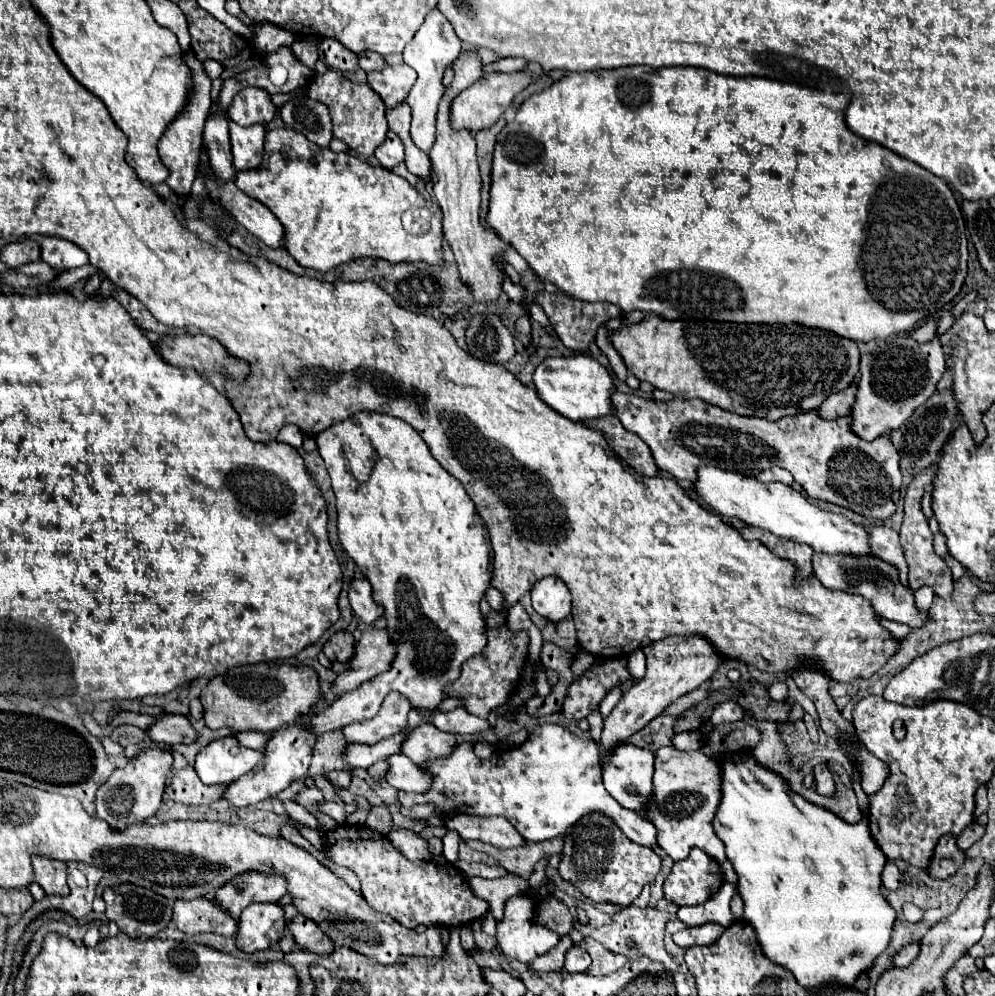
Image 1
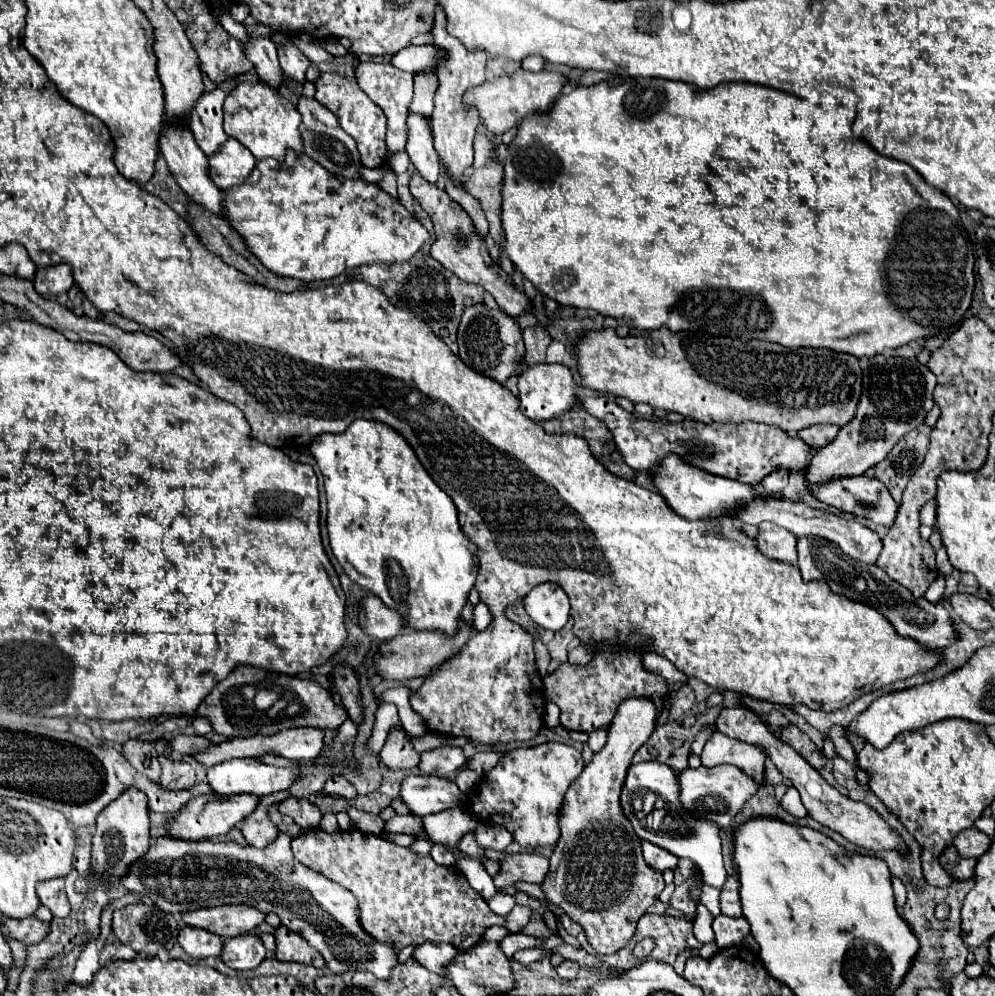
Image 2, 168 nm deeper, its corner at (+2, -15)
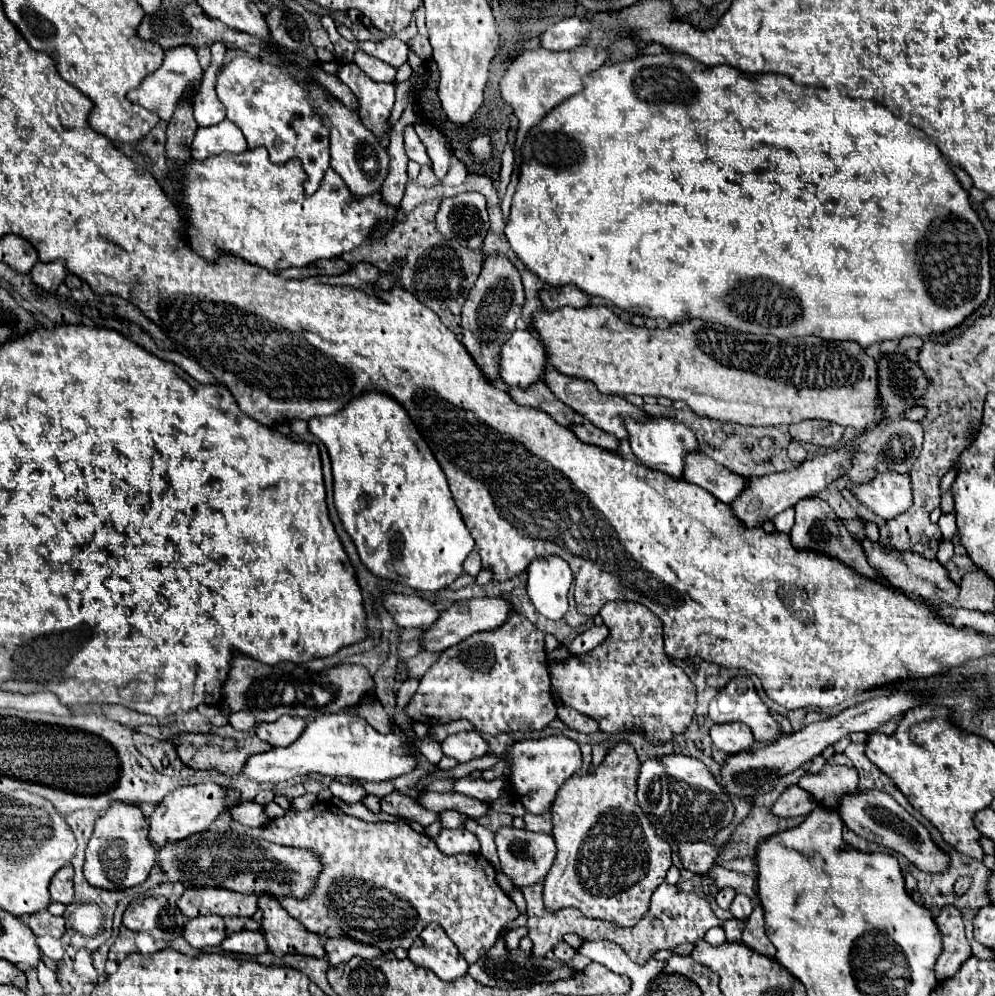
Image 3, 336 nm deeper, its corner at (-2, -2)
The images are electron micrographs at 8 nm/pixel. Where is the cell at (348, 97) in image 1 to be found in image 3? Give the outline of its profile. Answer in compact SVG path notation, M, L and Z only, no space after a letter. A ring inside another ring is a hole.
M355 62L341 64L337 78L355 94L357 114L367 130L371 130L377 140L383 140L389 132L389 118L395 100L393 84L373 82Z

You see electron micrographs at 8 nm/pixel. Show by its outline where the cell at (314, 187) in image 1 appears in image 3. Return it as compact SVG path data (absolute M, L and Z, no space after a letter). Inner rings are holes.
M265 148L245 150L243 154L219 154L211 156L203 162L193 160L187 166L185 182L183 182L183 210L187 216L187 230L193 250L203 258L213 262L217 258L217 250L225 250L239 258L245 258L251 264L267 268L271 272L283 270L289 266L307 266L321 258L337 258L345 252L355 250L373 236L375 228L383 222L397 222L399 208L387 206L381 194L371 194L365 198L357 198L345 180L329 168L321 186L315 194L305 194L305 170L301 170L301 162L293 158L293 162L285 162L285 166L277 166L265 154Z

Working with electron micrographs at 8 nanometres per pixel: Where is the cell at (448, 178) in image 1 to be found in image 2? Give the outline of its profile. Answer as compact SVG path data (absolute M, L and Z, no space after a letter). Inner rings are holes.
M435 7L435 17L433 17L433 45L445 53L445 61L437 65L437 79L439 87L435 93L435 109L433 109L433 137L435 137L435 149L441 157L441 163L449 171L453 179L461 177L463 171L473 163L473 135L475 127L479 123L479 115L475 107L467 107L463 103L463 95L467 89L477 87L485 83L485 61L487 53L481 49L469 51L457 37L449 35L445 29L445 11L443 7Z

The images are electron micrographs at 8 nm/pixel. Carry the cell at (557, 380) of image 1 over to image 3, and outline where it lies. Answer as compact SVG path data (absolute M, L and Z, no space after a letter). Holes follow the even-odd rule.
M515 330L501 348L501 378L507 386L529 388L543 380L549 358L543 342L527 332Z

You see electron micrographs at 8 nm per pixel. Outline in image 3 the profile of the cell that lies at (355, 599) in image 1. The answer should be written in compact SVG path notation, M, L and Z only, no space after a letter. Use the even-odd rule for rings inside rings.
M383 594L383 606L403 628L427 628L439 616L433 604L415 594Z

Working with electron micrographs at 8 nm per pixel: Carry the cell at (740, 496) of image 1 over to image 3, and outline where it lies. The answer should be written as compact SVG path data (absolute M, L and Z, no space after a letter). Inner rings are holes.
M655 416L645 424L637 424L635 420L625 420L625 424L627 424L627 432L629 432L629 442L631 442L631 448L633 448L633 454L637 456L637 460L641 464L649 466L651 470L663 472L665 476L671 476L675 480L683 478L685 458L689 454L701 452L695 434L685 424L679 424L671 418Z

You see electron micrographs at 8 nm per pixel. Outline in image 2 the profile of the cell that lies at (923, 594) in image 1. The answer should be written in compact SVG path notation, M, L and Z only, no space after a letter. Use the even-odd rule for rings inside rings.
M937 575L937 579L935 579L935 581L931 583L931 587L927 589L925 599L931 601L931 603L935 603L935 601L939 601L939 597L943 595L943 591L945 591L945 577L943 577L943 575Z

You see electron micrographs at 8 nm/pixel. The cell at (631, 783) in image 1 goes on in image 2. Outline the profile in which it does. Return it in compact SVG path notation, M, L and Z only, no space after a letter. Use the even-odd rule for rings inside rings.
M647 761L629 767L625 787L621 791L621 805L625 817L631 821L633 829L643 841L663 847L677 855L699 863L704 883L713 887L723 887L727 872L721 859L721 829L717 823L693 817L679 801L679 773L665 763Z

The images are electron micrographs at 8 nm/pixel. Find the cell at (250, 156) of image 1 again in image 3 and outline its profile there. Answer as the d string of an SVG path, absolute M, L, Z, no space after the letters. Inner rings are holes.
M223 120L221 124L199 128L193 138L191 150L195 160L205 160L209 156L217 156L223 152L241 154L247 150L247 146L245 146L245 136L241 134L241 130L237 130L233 122Z

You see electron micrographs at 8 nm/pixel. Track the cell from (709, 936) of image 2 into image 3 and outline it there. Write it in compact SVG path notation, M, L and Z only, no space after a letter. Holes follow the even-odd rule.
M735 918L723 920L723 930L725 930L729 942L741 942L741 932L743 932L743 922L741 920L735 920Z

